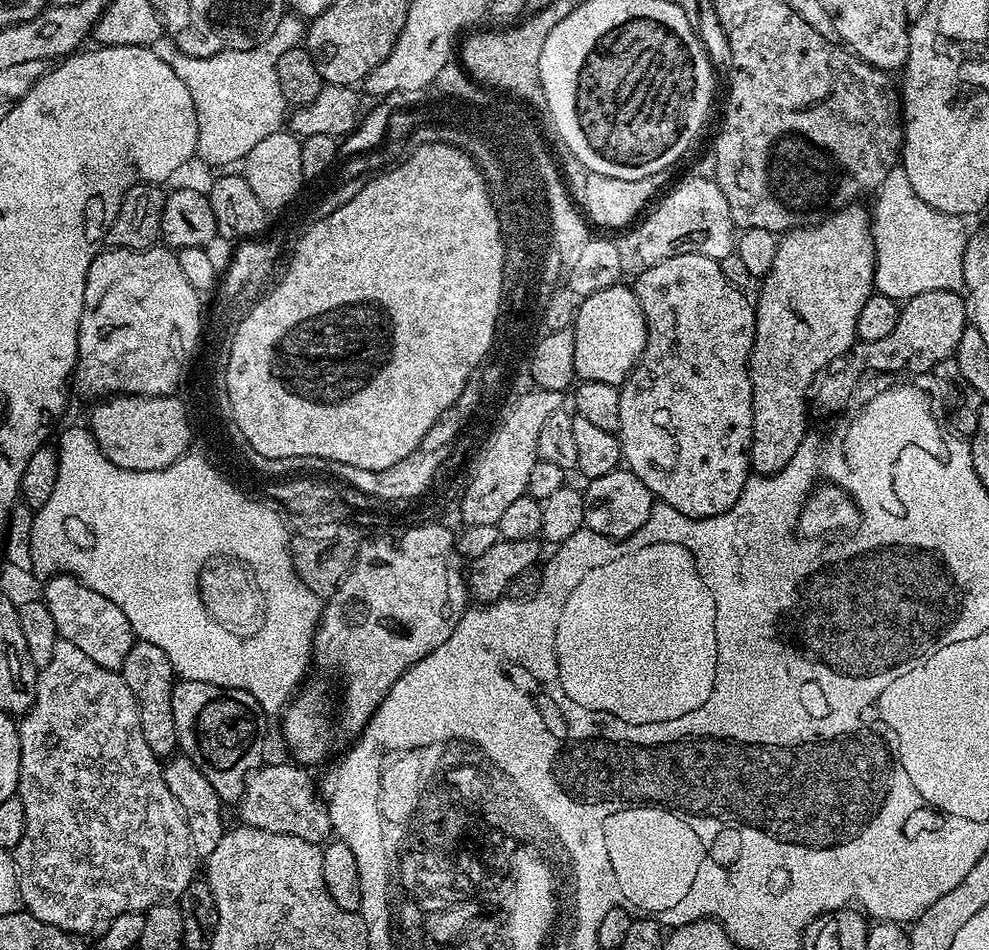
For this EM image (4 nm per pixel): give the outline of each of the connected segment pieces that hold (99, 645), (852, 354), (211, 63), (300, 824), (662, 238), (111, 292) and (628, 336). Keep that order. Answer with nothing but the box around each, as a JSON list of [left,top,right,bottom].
[[42,574,134,672],[818,290,970,408],[170,14,306,164],[238,763,333,845],[636,174,737,265],[74,246,202,398],[571,283,648,386]]

